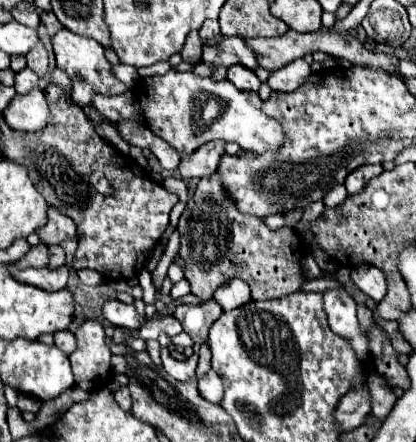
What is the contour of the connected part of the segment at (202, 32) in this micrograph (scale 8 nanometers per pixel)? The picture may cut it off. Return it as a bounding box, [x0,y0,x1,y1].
[199,21,219,41]

